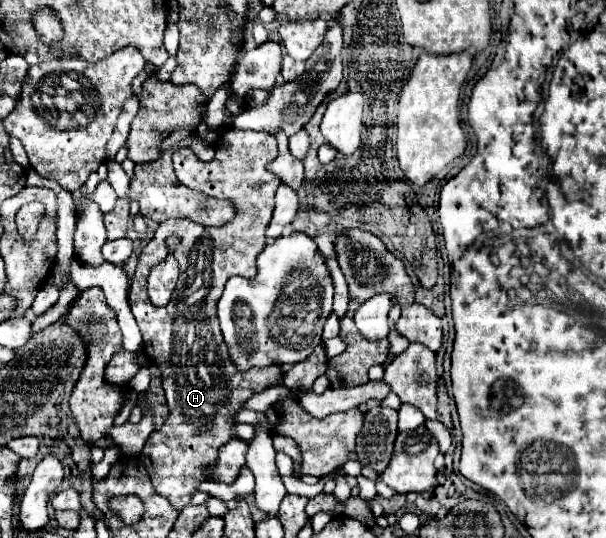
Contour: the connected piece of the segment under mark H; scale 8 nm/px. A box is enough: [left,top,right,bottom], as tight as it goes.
[129,128,283,510]

